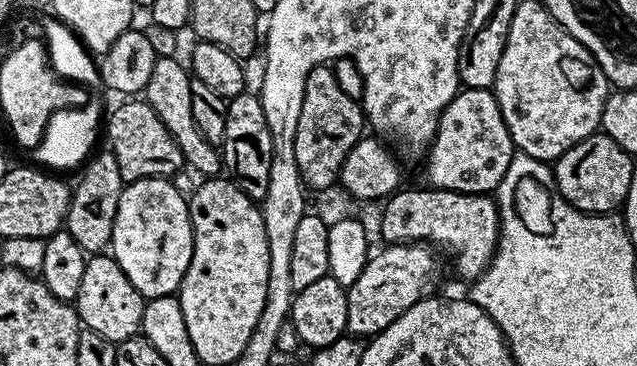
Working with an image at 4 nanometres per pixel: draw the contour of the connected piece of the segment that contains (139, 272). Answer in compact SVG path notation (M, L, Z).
M170 178L166 179L142 179L136 183L128 183L124 186L120 195L120 204L117 205L116 219L113 221L112 237L110 241L110 254L117 261L117 265L121 265L121 269L125 273L125 277L129 277L129 281L140 291L147 299L156 299L162 295L175 295L179 290L181 281L185 277L185 269L189 269L189 261L193 253L193 245L195 238L191 236L191 212L189 210L188 200L182 195L177 188L174 187Z

